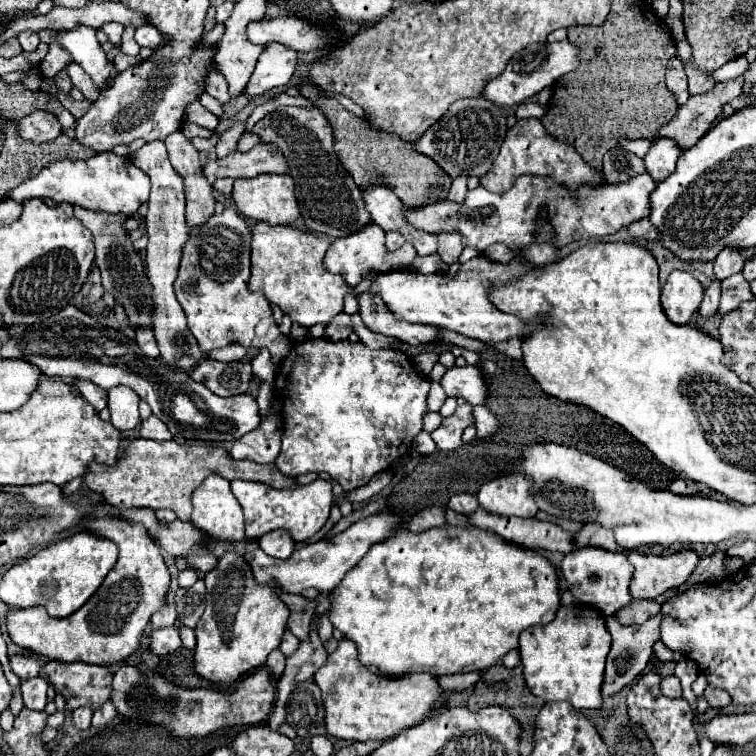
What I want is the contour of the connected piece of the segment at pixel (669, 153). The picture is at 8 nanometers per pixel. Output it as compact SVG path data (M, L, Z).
M659 138L657 142L651 144L651 150L645 156L645 166L647 172L657 180L665 180L669 174L673 174L677 158L681 156L681 148L675 140L671 138Z

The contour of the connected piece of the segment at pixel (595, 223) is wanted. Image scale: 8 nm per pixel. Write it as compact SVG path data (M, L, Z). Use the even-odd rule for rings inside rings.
M645 172L625 184L605 182L603 186L593 188L593 190L589 186L583 186L577 190L577 198L575 198L575 194L563 190L563 186L555 184L549 178L521 176L515 182L515 186L507 190L505 194L491 194L483 186L477 186L475 190L467 192L467 198L461 204L445 200L445 202L421 206L421 208L403 206L403 218L407 218L411 226L417 226L419 230L427 230L429 234L441 234L447 226L451 226L453 230L459 230L463 234L463 246L473 246L473 248L479 248L481 252L495 242L503 242L511 250L519 250L533 242L537 210L541 206L547 206L551 224L555 226L555 234L557 234L555 244L557 248L561 248L579 238L613 234L619 228L625 228L631 222L637 222L639 218L649 216L649 194L655 190L655 186L657 182ZM473 210L479 210L485 216L485 220L471 222L467 216Z

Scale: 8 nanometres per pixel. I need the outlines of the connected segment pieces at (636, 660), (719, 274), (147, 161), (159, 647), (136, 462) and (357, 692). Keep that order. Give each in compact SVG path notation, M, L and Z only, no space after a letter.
M611 614L607 618L607 630L613 636L613 644L611 644L611 652L607 656L605 678L603 678L603 686L601 686L603 698L617 694L621 688L631 684L645 670L649 658L653 656L653 642L659 640L659 622L661 622L661 616L655 616L641 626L623 626L617 620L617 616Z
M725 248L719 252L719 256L713 260L713 264L715 264L715 278L725 280L731 274L739 274L743 270L745 262L743 262L743 256L739 250Z
M147 142L131 156L131 160L137 168L141 168L151 178L151 196L149 196L149 212L147 212L149 244L145 252L145 266L147 266L147 276L151 280L153 300L155 300L153 332L157 338L157 346L161 350L161 360L167 362L167 366L189 370L203 360L203 352L195 342L193 334L187 330L185 314L173 292L173 282L181 260L181 248L189 232L189 226L185 224L185 180L171 166L167 158L165 142Z
M169 626L169 628L161 628L161 630L153 630L151 632L151 642L149 642L149 650L165 656L169 652L175 652L177 648L181 648L181 636L179 636L179 628Z
M135 438L125 448L123 456L115 466L107 464L91 464L85 474L85 484L89 490L99 492L107 502L117 508L169 508L177 514L179 520L191 520L191 494L201 482L217 474L227 480L255 480L269 484L273 488L291 488L299 486L295 478L287 478L279 472L275 464L259 464L251 460L233 460L225 448L219 446L199 446L199 444L177 444L175 440L157 442L147 438Z
M343 638L327 664L315 672L315 682L321 688L325 702L327 734L357 740L357 742L385 742L409 726L417 726L445 706L445 690L431 674L409 674L401 678L387 678L371 674L357 658L357 646Z

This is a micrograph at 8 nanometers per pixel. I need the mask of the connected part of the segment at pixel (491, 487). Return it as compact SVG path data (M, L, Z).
M503 476L485 482L479 492L479 506L495 516L535 518L537 504L529 494L529 482L521 476Z

